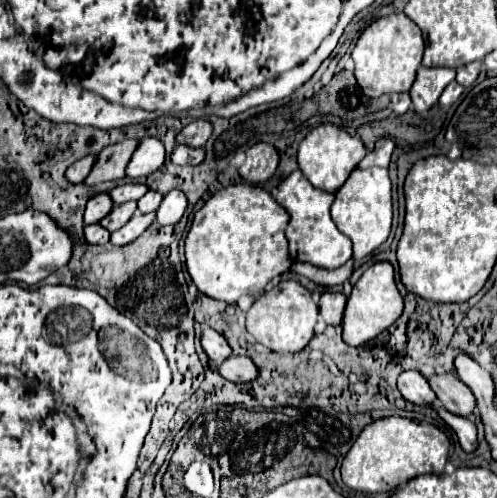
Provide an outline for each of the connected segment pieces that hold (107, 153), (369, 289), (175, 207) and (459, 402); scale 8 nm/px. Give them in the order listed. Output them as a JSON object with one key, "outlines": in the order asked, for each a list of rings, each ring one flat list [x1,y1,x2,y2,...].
{"outlines":[[[130,138,130,140,124,140,124,142,104,148,98,154,98,162,94,164,94,168,88,174,88,178,84,180,84,184,94,186,98,182,126,178,126,166,128,166,138,144,140,144,140,138]],[[376,262,370,266,362,278,352,288,352,294,348,298,346,310,344,310,344,332,342,338,350,346,362,346,376,338,380,332,390,328,404,312,404,298,400,296,394,280,394,266,390,262]],[[172,190,164,196,158,212,156,212,156,220,166,226,166,224,176,224,182,216,184,216,184,210,188,206,188,200,184,196,182,190]],[[454,374,428,376,428,384,448,412,470,416,472,410,476,408,474,394,468,390,468,386,464,386,464,382,460,382,458,376]]]}

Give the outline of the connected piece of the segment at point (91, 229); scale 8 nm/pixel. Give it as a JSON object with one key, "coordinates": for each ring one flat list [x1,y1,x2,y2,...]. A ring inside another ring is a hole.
{"coordinates":[[90,224,84,228,84,236,90,244,106,244,110,242,110,232,104,230,104,226,100,224]]}

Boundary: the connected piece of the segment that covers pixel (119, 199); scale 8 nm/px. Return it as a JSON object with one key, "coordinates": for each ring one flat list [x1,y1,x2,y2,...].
{"coordinates":[[124,182,124,184,114,186,110,190,110,196,112,196,112,202,114,204,124,204,128,200,140,200,146,192,148,192,148,186,146,184,140,184,140,182]]}

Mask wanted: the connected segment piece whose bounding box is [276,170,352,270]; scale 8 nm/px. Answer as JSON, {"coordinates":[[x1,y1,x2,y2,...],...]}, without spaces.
{"coordinates":[[300,170,292,172,286,180,280,182,276,200,288,210,290,224,286,230,286,238,290,242,290,254,294,260,310,262,318,268,340,268,352,258,352,242,336,228,330,218,330,206,334,202,334,194,326,190,312,188]]}

